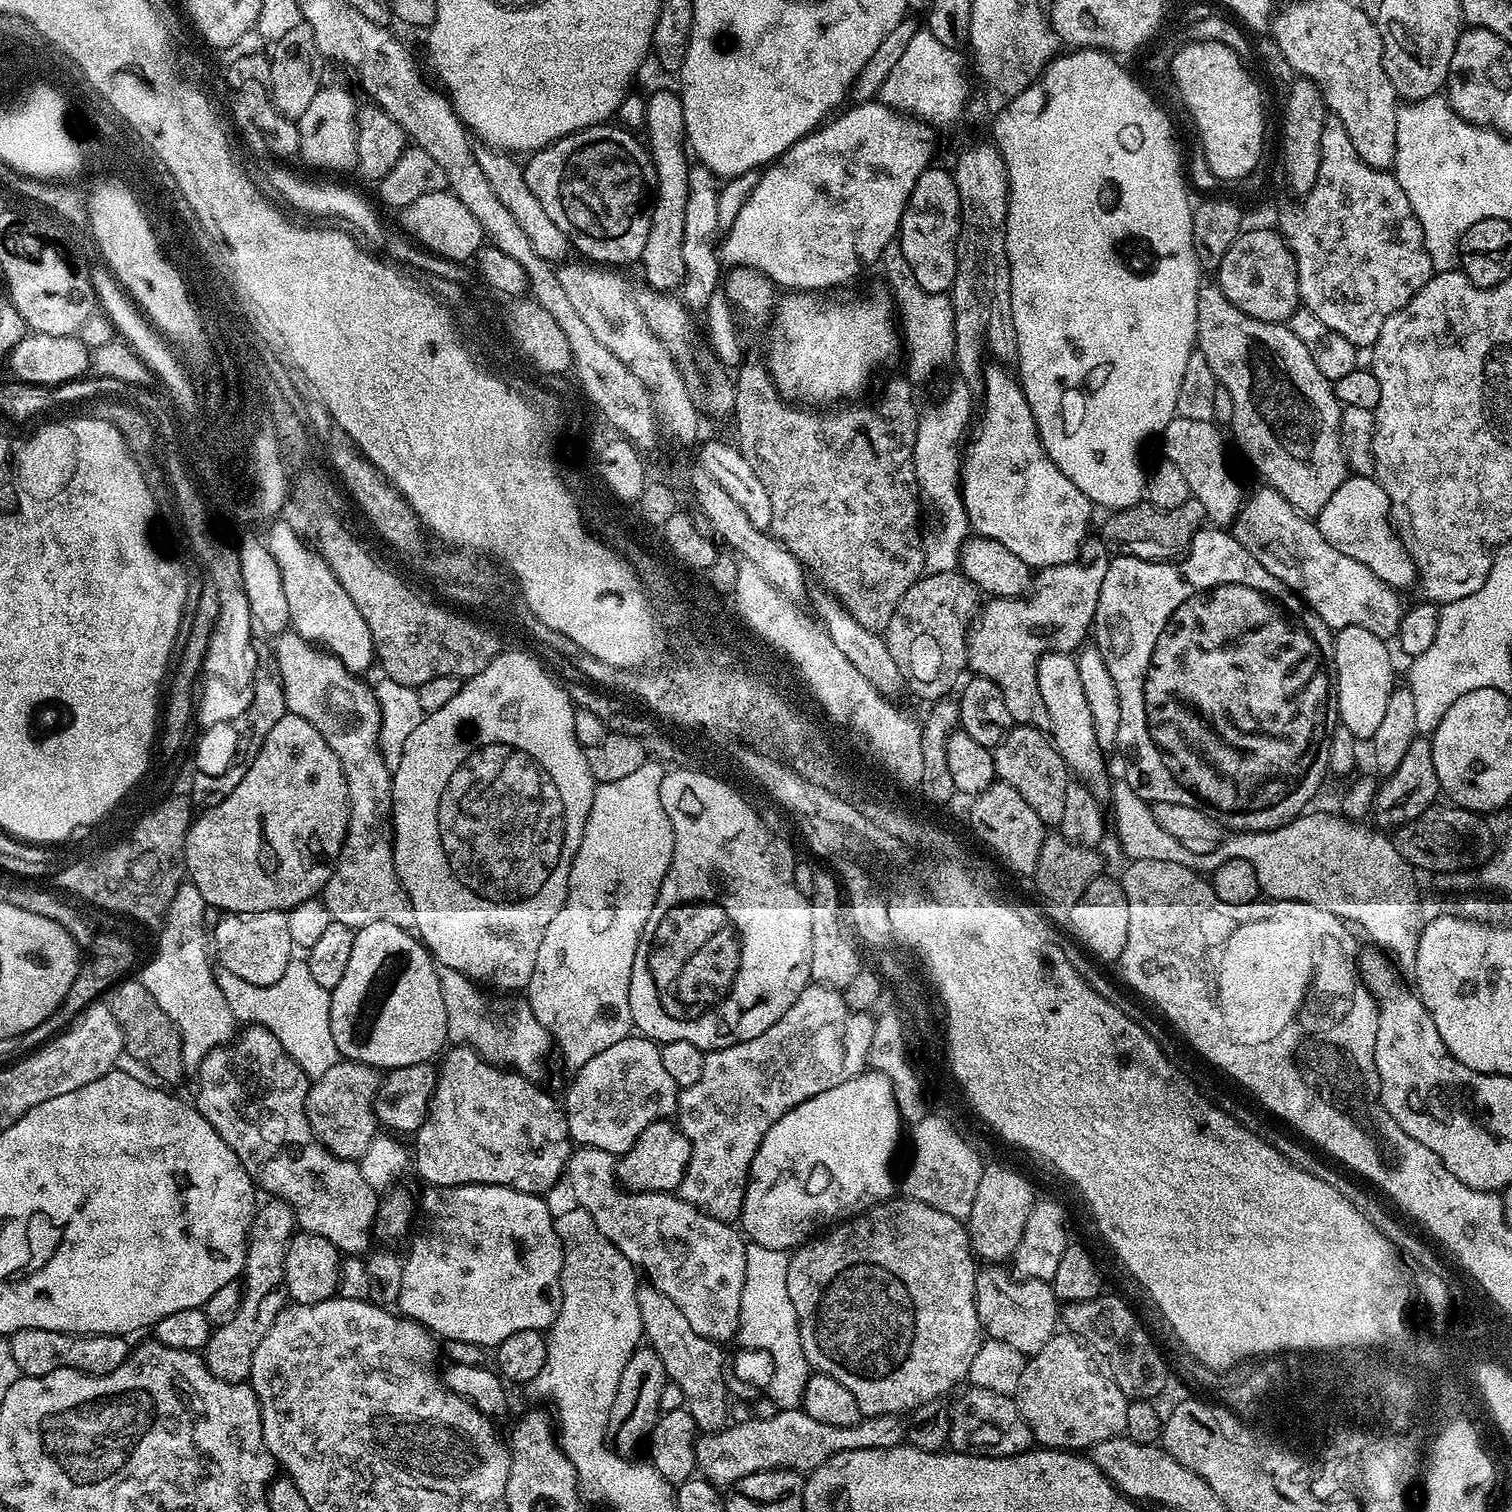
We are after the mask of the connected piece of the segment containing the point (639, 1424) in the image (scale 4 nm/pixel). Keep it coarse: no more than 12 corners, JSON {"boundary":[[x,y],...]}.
{"boundary":[[637,1348],[614,1394],[608,1439],[631,1457],[651,1437],[669,1379]]}

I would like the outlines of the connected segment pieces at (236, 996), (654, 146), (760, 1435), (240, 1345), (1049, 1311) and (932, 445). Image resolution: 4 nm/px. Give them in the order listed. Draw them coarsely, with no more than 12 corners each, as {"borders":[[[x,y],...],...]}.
{"borders":[[[293,959],[261,988],[212,973],[237,1021],[274,1034],[308,1077],[341,1059],[331,991]],[[679,95],[644,102],[656,171],[639,263],[658,292],[684,283],[690,156]],[[800,1408],[748,1418],[696,1442],[717,1486],[843,1451],[899,1445],[900,1416],[826,1426]],[[283,1198],[248,1227],[238,1318],[213,1328],[204,1365],[231,1384],[252,1374],[264,1303],[281,1291],[296,1214]],[[1004,1266],[977,1271],[987,1339],[1029,1357],[1057,1335],[1049,1281]],[[959,383],[916,423],[917,489],[943,519],[925,575],[953,571],[970,530],[959,477],[974,416]]]}

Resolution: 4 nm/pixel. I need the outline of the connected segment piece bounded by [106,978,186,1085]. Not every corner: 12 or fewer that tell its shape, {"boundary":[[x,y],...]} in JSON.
{"boundary":[[139,978],[106,1000],[124,1051],[176,1084],[186,1073],[180,1031]]}

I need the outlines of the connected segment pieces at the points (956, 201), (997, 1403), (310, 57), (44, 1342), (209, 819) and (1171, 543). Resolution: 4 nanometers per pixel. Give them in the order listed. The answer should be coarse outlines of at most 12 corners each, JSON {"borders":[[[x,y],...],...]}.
{"borders":[[[956,177],[914,182],[898,241],[914,278],[947,293],[956,273]],[[969,1387],[951,1405],[951,1451],[1033,1447],[1015,1399]],[[301,22],[271,45],[276,111],[299,121],[322,87],[325,57]],[[37,1328],[12,1333],[26,1376],[63,1368],[105,1376],[130,1351],[122,1336]],[[285,714],[182,864],[221,913],[287,913],[336,866],[348,787]],[[1193,498],[1162,510],[1141,502],[1113,511],[1109,553],[1172,562],[1206,520]]]}

